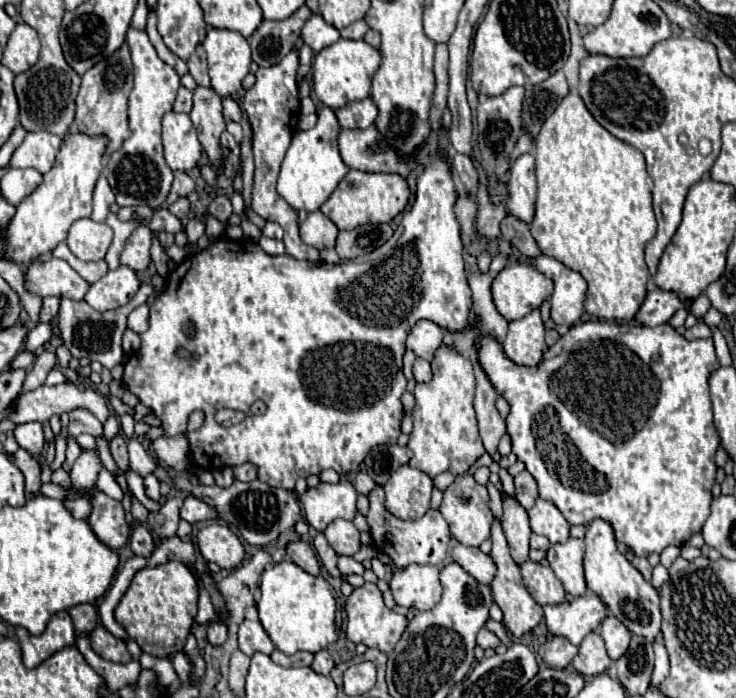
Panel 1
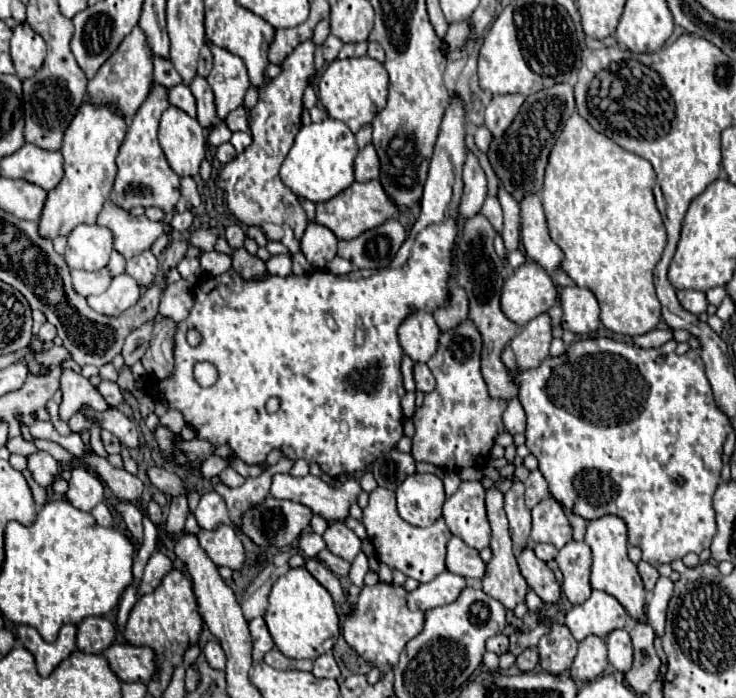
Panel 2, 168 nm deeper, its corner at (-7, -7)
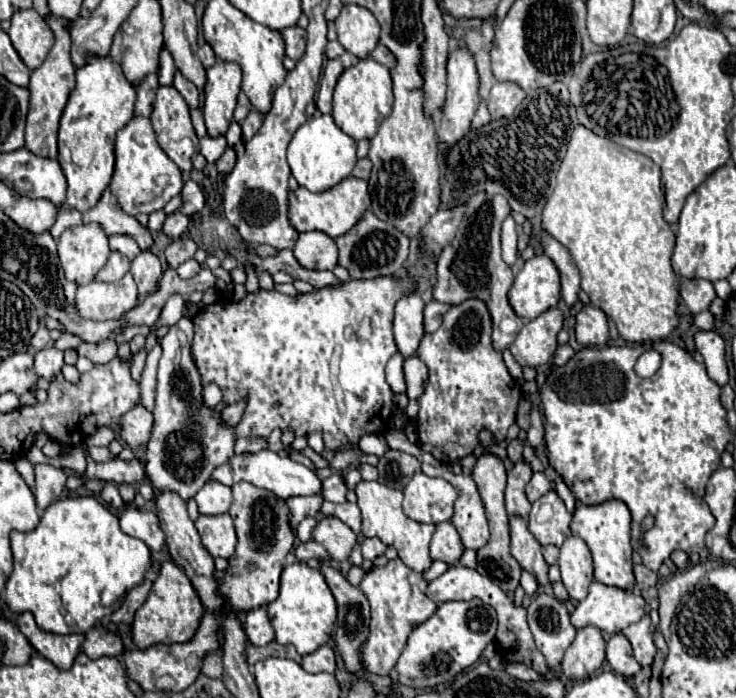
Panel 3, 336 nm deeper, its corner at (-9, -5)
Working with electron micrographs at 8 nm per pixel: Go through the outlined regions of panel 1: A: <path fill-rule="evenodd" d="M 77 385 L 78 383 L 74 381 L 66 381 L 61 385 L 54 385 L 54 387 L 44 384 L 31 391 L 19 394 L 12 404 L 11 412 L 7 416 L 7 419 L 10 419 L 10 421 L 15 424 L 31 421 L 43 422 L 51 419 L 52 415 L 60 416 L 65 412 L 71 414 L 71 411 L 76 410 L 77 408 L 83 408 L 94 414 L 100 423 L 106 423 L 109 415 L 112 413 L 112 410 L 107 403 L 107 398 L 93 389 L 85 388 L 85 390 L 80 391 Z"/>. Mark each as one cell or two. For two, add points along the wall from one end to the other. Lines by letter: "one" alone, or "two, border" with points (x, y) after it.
A: one

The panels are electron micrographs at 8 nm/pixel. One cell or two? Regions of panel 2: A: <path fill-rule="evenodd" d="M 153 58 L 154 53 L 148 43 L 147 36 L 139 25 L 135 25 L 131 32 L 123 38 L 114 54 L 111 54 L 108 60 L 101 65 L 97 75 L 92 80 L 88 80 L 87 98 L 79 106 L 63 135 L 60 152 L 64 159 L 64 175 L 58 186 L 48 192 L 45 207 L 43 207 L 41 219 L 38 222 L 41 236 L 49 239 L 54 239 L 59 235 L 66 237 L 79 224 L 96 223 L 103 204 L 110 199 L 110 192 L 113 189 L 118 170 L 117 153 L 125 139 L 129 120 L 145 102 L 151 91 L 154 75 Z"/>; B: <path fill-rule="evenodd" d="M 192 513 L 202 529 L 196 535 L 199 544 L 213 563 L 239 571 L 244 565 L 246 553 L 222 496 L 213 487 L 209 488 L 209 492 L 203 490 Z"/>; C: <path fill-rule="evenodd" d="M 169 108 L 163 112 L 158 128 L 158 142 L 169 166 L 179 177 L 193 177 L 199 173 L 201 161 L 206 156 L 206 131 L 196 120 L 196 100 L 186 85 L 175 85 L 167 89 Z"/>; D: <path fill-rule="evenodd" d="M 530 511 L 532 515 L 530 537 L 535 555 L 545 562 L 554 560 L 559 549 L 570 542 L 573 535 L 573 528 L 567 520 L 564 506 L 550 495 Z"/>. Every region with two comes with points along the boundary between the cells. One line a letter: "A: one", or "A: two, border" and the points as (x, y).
A: two, border (87, 98), (95, 102), (110, 103), (128, 120)
B: two, border (231, 525), (219, 524), (212, 529), (202, 529)
C: two, border (170, 105), (176, 105), (195, 118)
D: two, border (533, 544), (535, 542), (547, 542), (552, 543), (558, 549)

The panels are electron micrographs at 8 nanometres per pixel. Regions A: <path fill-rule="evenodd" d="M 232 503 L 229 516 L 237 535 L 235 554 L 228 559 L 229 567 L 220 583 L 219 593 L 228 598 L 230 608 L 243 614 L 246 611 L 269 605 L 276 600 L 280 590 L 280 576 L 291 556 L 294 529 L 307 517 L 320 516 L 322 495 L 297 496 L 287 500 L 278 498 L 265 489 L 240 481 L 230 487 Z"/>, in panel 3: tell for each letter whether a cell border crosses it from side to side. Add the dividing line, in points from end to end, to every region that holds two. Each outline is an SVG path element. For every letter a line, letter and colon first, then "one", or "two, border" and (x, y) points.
A: two, border (286, 500), (288, 524), (293, 529)

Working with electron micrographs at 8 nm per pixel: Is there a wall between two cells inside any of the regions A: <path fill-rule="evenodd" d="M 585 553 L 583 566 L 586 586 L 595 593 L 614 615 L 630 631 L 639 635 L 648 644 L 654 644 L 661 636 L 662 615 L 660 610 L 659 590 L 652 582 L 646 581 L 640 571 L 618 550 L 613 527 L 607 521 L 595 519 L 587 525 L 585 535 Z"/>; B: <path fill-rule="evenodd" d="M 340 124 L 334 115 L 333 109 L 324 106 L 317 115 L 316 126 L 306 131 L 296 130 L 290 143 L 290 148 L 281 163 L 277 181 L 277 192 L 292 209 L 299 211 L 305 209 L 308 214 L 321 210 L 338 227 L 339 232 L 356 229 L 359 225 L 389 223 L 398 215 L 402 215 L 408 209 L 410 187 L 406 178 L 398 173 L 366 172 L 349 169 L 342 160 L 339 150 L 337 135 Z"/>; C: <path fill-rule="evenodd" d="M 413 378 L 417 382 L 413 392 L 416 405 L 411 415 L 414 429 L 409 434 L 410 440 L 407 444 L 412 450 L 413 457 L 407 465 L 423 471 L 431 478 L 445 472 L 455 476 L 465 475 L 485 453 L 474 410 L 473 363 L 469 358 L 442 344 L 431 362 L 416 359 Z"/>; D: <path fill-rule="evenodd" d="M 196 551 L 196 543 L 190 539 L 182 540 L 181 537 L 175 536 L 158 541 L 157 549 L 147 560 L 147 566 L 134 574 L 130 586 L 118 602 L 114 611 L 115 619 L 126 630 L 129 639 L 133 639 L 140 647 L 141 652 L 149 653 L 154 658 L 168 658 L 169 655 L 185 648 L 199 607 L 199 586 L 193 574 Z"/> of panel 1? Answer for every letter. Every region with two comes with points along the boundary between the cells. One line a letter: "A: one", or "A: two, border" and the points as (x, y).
A: one
B: two, border (349, 169), (323, 202), (321, 209)
C: two, border (431, 362), (431, 378), (428, 382), (417, 383)
D: two, border (147, 566), (158, 565), (168, 560), (179, 560), (192, 569)

